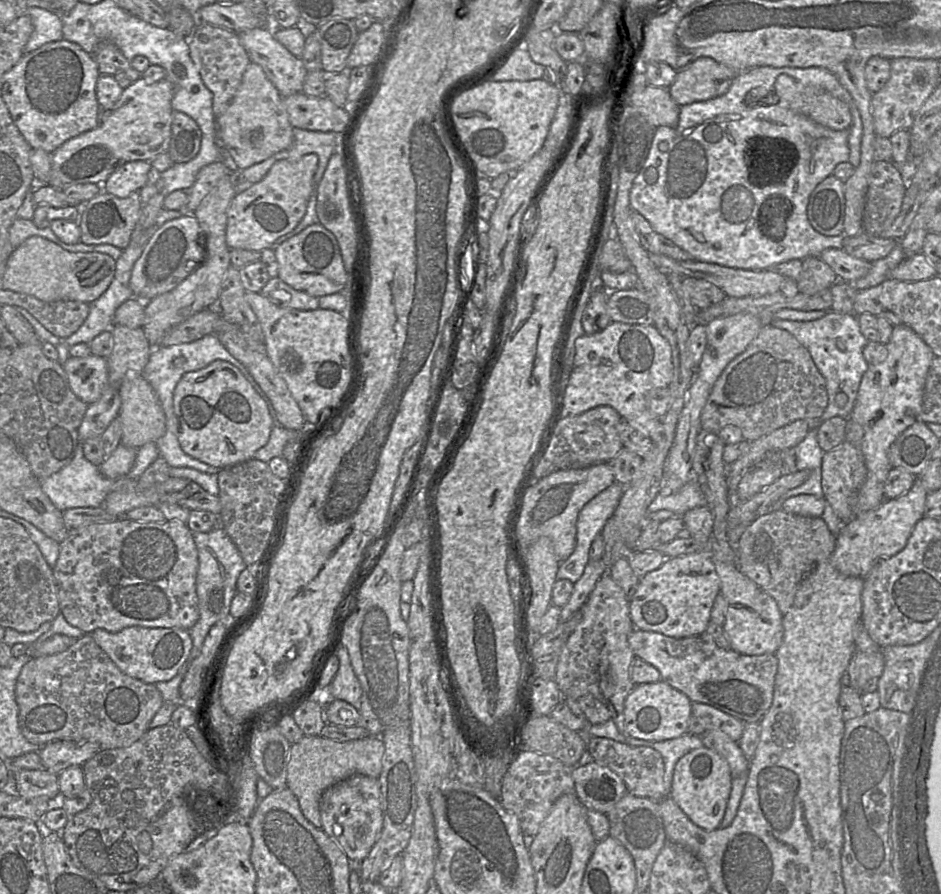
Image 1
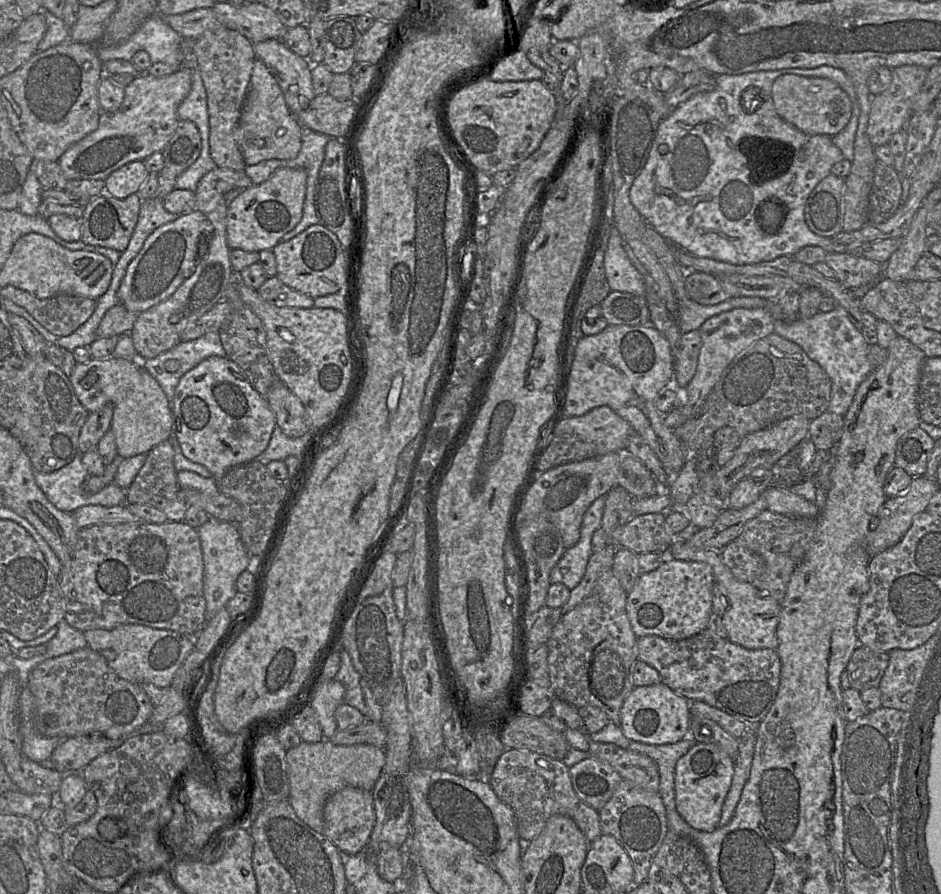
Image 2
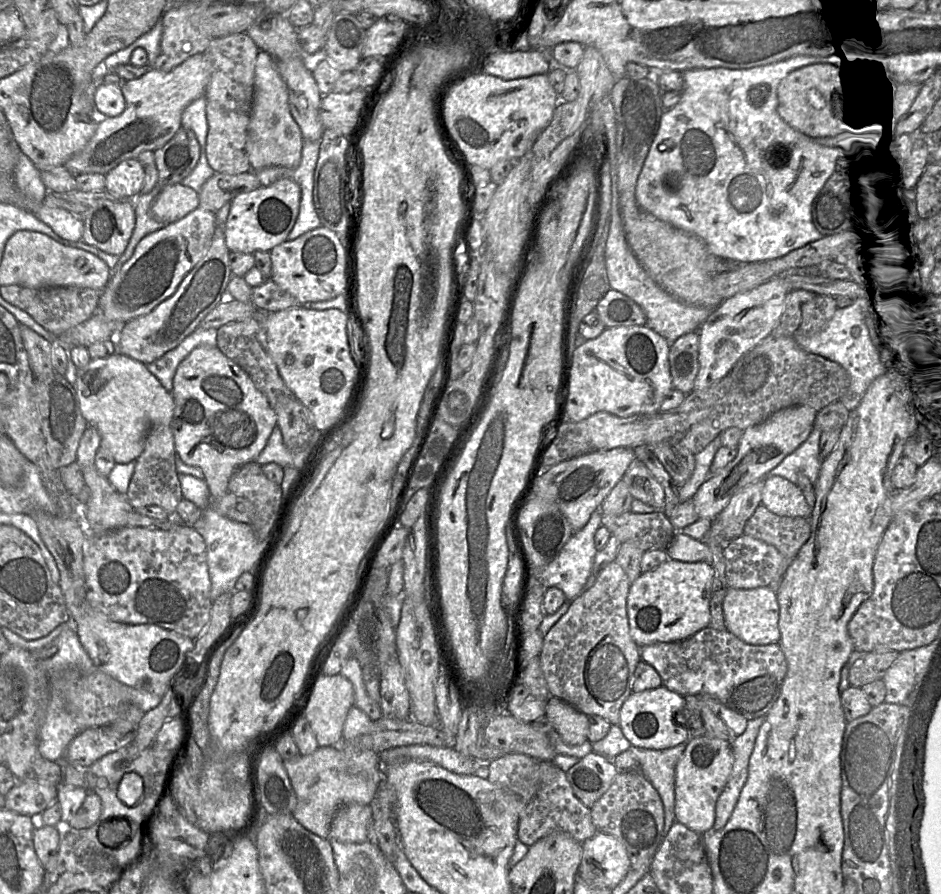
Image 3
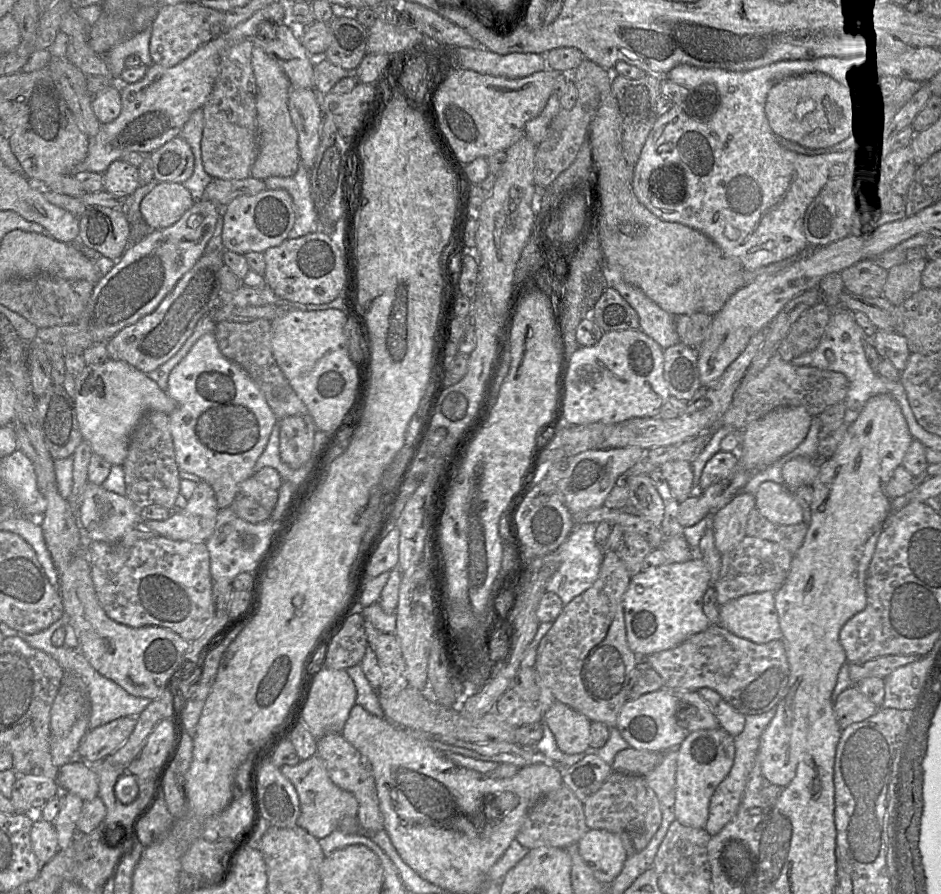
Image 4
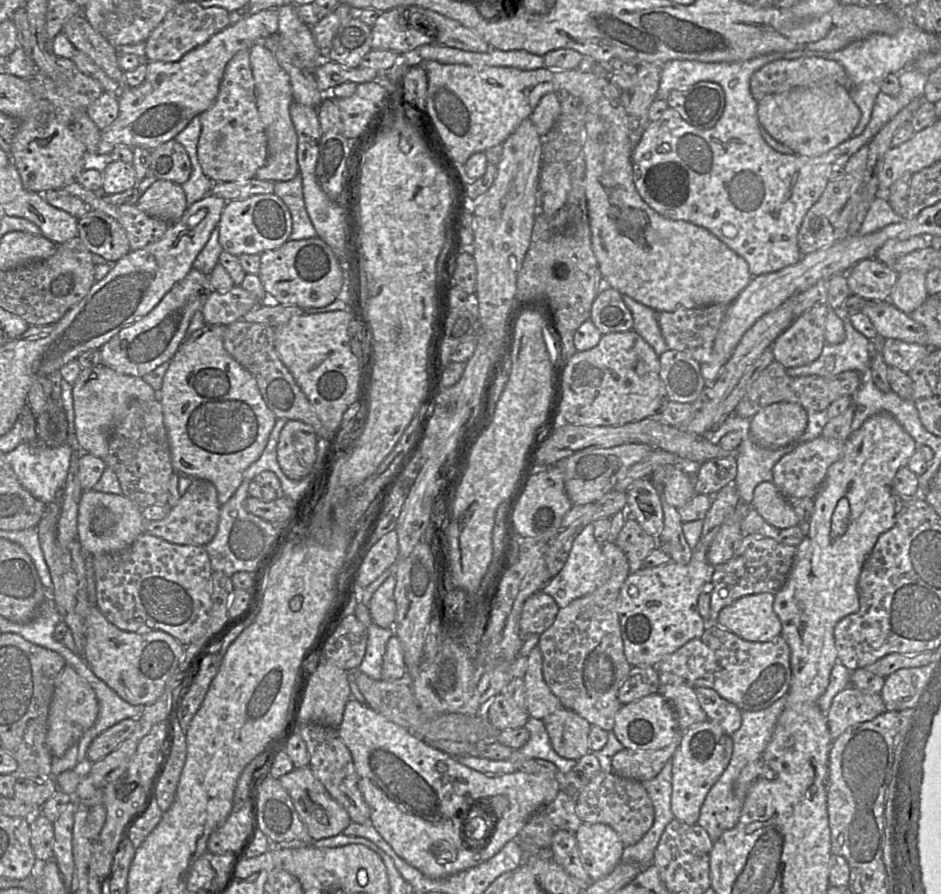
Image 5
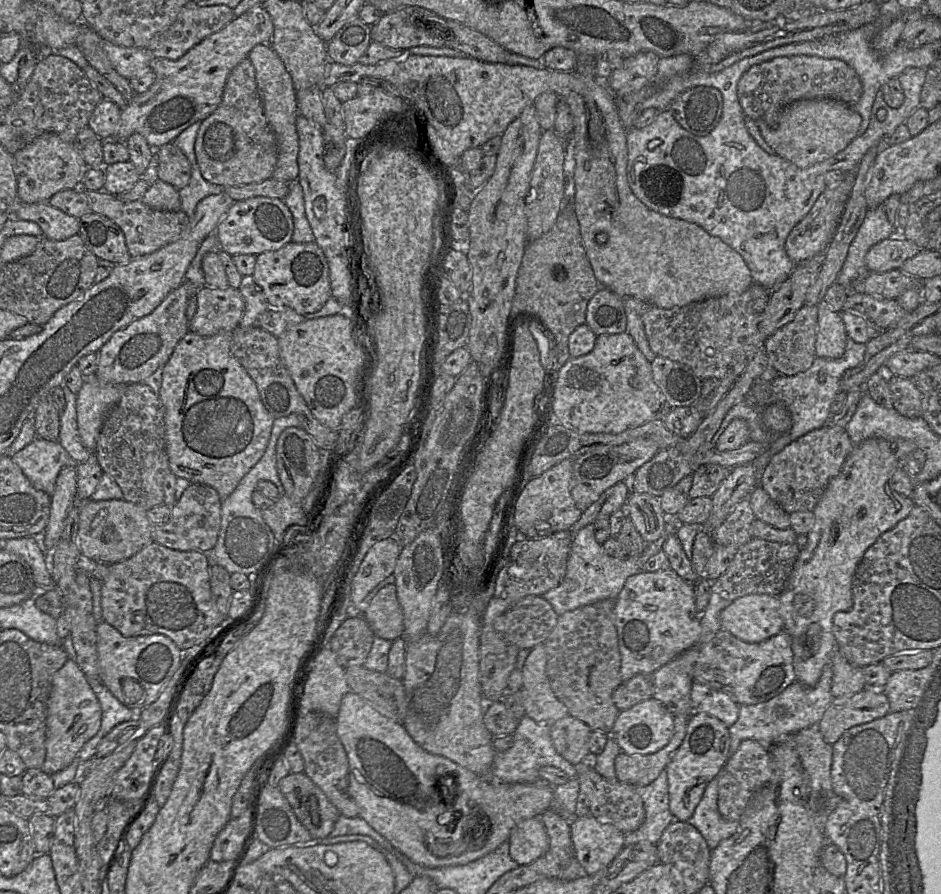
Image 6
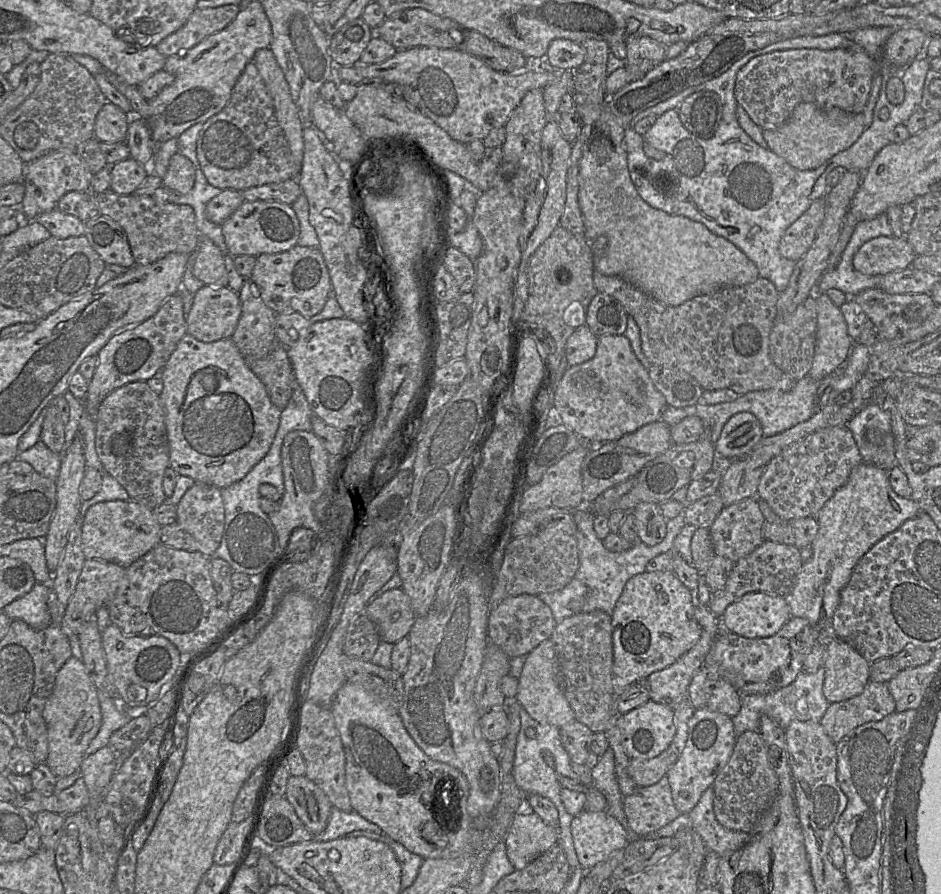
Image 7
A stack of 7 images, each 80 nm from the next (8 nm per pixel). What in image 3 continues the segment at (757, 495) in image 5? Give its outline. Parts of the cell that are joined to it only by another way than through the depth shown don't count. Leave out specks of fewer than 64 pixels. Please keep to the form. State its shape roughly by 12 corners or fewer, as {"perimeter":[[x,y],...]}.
{"perimeter":[[765,479],[760,505],[781,517],[810,518],[802,491]]}

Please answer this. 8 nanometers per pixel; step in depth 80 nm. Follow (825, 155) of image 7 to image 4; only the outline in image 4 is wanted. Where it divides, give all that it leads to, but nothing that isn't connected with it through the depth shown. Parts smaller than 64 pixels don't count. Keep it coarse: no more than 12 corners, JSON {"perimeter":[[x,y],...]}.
{"perimeter":[[830,76],[775,84],[776,137],[810,149],[845,140],[857,109]]}

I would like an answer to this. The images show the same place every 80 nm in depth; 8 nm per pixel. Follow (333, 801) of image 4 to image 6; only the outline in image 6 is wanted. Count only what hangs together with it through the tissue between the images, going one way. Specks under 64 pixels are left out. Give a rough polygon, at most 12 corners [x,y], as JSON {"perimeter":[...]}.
{"perimeter":[[304,772],[278,787],[313,839],[340,813]]}

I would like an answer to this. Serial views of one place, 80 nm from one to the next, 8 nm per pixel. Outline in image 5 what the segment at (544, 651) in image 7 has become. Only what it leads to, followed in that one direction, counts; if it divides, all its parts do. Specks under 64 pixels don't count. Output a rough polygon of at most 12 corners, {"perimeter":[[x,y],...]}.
{"perimeter":[[535,646],[523,677],[526,710],[543,720],[563,708],[542,673]]}

